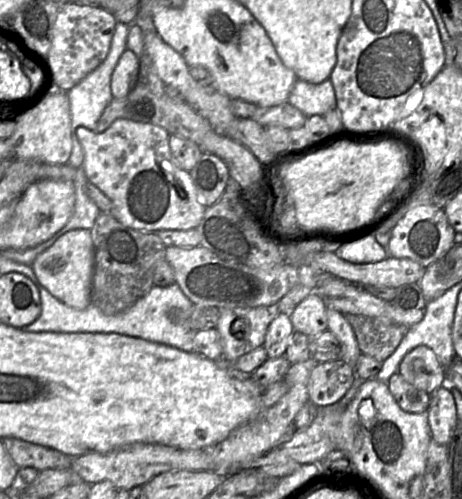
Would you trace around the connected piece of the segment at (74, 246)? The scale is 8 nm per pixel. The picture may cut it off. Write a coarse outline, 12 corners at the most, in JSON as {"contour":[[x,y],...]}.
{"contour":[[90,230],[67,232],[30,267],[41,285],[75,309],[90,305]]}

